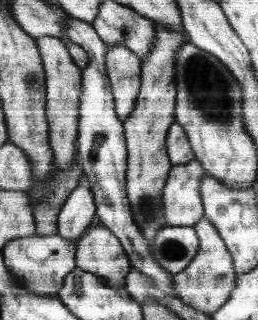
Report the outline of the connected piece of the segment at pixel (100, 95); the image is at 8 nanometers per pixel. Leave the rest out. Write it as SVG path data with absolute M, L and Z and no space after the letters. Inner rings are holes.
M73 18L68 23L67 34L63 39L72 41L85 49L89 64L83 69L83 93L80 95L79 137L76 139L78 162L82 172L89 180L89 187L94 195L96 215L99 223L110 229L117 237L123 250L135 269L153 280L157 289L173 294L174 274L168 273L153 259L150 243L137 227L130 208L126 192L126 169L128 151L124 136L124 125L114 110L112 85L109 83L105 67L106 48L104 41L97 35L92 24Z

